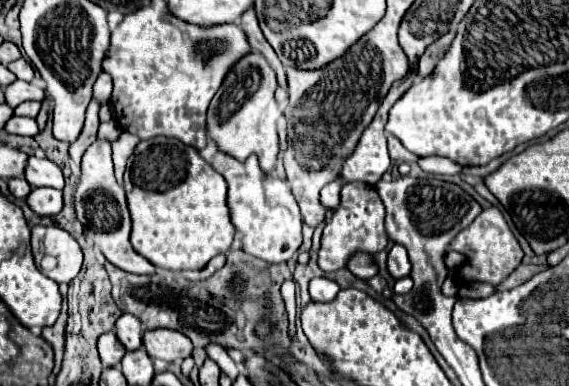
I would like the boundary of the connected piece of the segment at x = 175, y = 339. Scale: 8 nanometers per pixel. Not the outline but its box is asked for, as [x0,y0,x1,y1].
[143,328,193,362]

